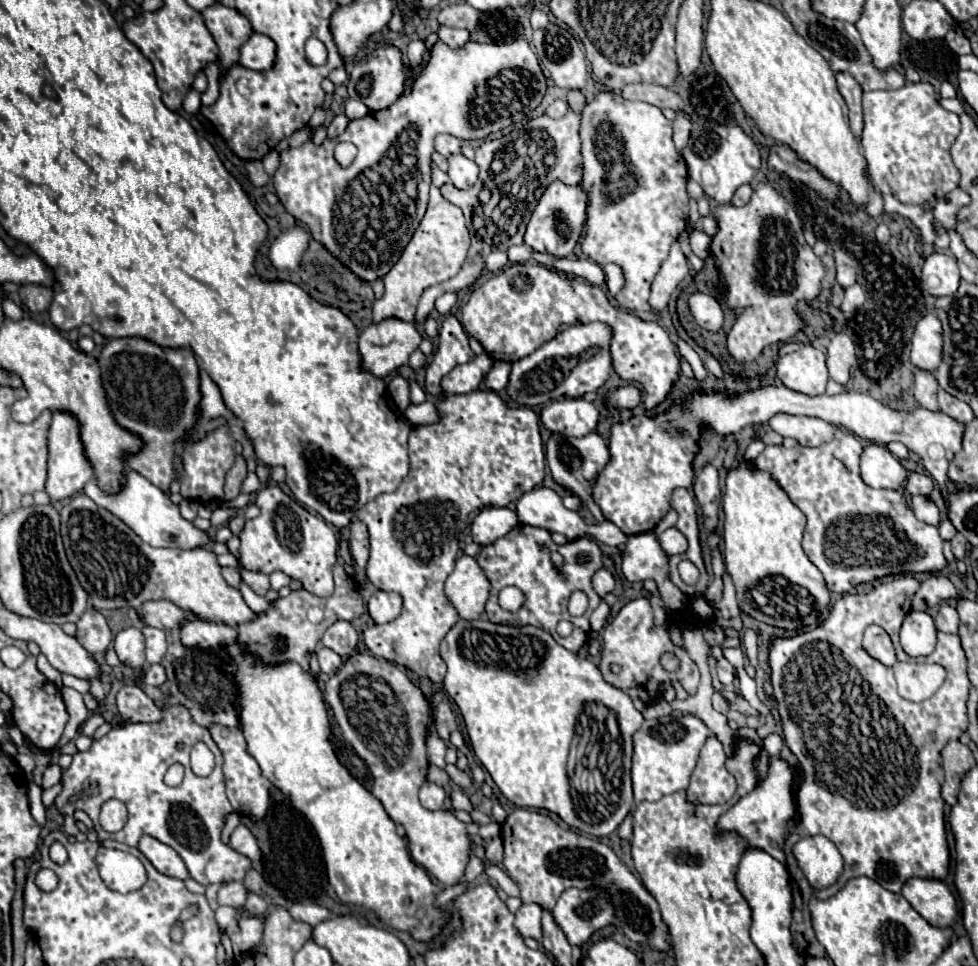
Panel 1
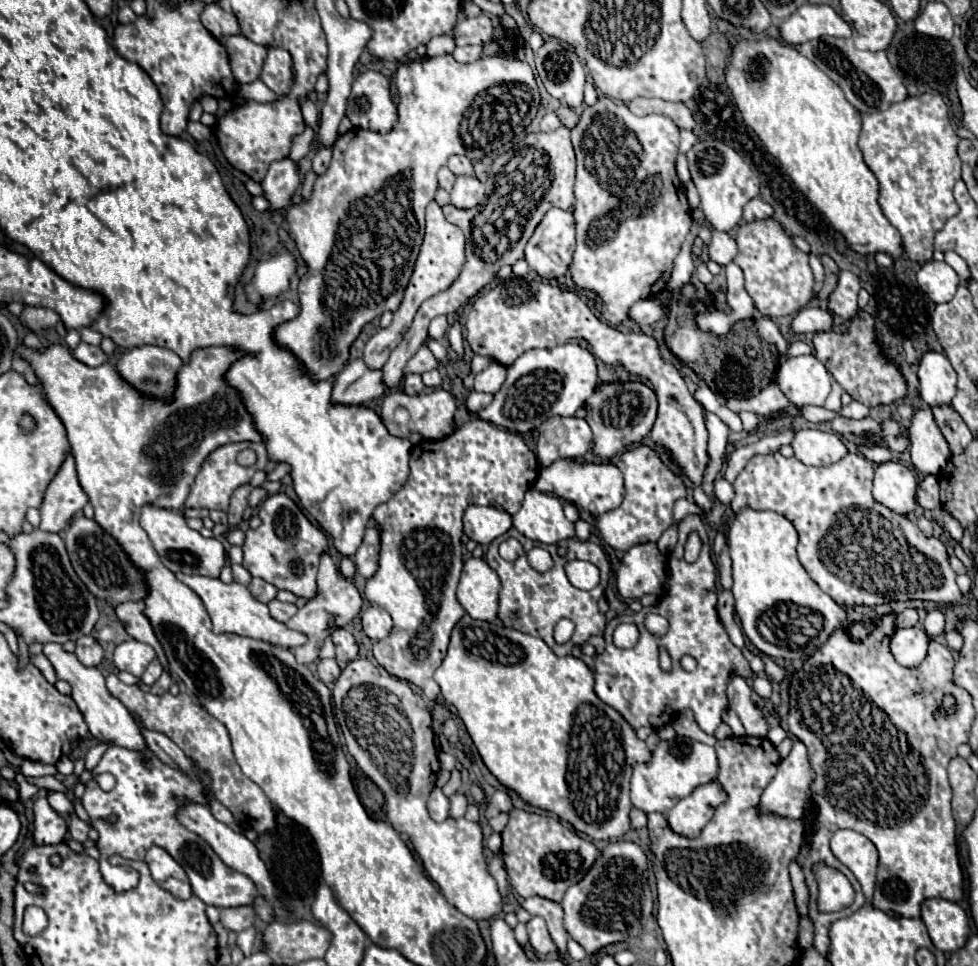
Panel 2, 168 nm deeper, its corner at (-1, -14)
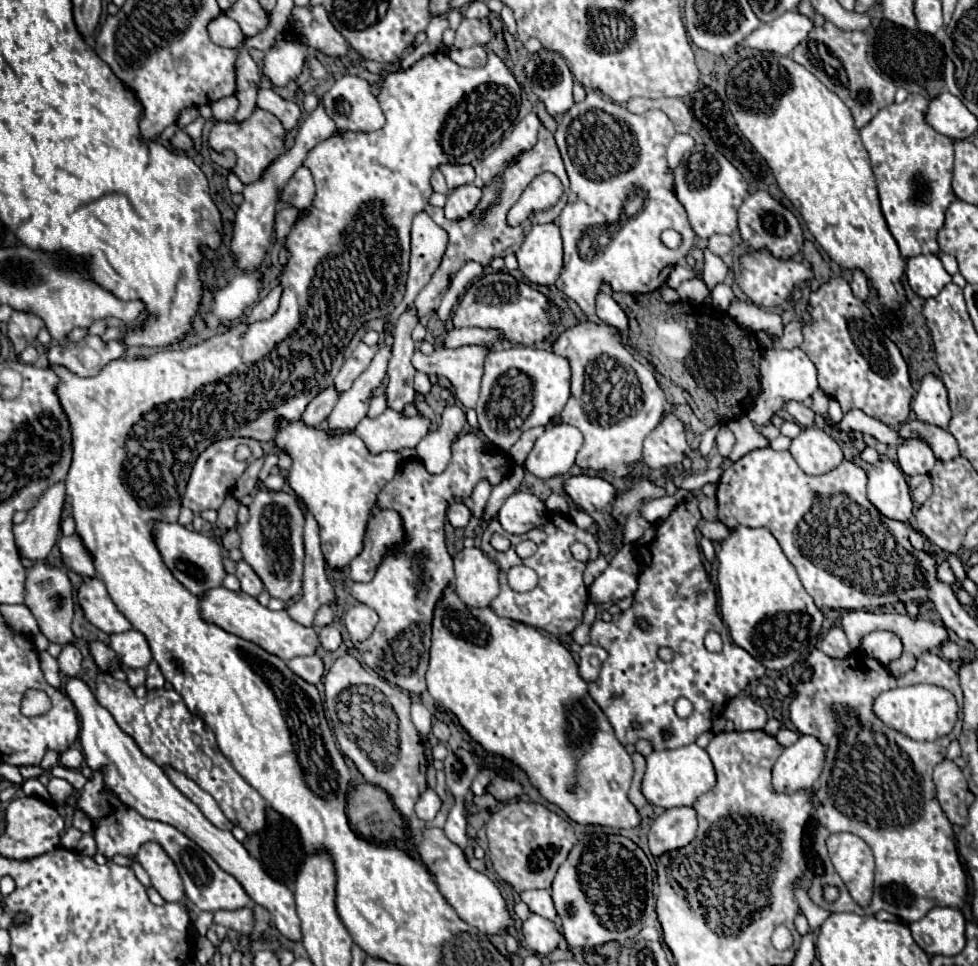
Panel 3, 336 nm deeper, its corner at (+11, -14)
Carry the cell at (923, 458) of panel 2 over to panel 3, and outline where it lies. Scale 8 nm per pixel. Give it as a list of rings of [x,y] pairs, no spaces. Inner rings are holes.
[[[907,438],[899,448],[899,466],[907,476],[915,474],[929,474],[935,466],[937,458],[927,446],[927,442],[921,442],[919,438]]]

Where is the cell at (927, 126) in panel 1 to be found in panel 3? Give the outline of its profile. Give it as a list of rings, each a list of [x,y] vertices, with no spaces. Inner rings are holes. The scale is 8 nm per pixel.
[[[909,94],[905,102],[901,104],[889,104],[883,110],[879,110],[869,124],[859,128],[859,136],[863,140],[865,150],[869,152],[871,168],[877,180],[879,190],[879,202],[883,216],[887,220],[889,232],[899,244],[903,258],[913,258],[919,254],[939,254],[937,246],[937,230],[945,222],[945,210],[955,200],[955,194],[951,190],[951,178],[953,178],[953,142],[951,138],[945,138],[937,130],[925,122],[925,114],[929,110],[929,98],[923,94]]]

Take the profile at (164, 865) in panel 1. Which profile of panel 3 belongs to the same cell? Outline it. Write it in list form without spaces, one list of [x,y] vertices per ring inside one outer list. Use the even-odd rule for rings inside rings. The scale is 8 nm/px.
[[[157,842],[143,844],[135,860],[145,868],[145,872],[151,878],[151,884],[165,902],[177,902],[185,896],[183,882],[173,860],[165,854],[165,850]]]

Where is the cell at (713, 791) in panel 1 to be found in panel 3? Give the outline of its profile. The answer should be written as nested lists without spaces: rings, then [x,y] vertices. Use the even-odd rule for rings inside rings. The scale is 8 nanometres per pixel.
[[[693,806],[669,808],[663,810],[651,824],[649,830],[649,848],[653,856],[663,852],[683,848],[695,838],[697,830],[697,812]]]

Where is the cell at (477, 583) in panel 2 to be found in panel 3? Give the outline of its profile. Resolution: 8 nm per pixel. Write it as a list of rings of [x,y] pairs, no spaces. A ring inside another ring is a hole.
[[[463,548],[453,556],[455,594],[465,606],[487,608],[499,594],[499,568],[479,548]]]

